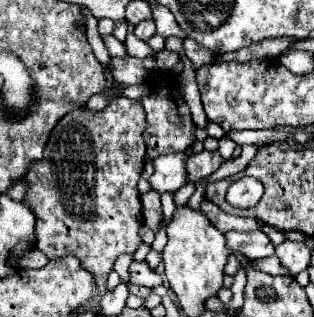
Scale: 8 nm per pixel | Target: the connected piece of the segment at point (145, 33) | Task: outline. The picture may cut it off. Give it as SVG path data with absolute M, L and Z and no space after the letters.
M148 20L148 22L140 22L138 26L134 26L134 36L140 38L140 40L148 40L150 36L156 34L156 26L154 26L154 20Z

